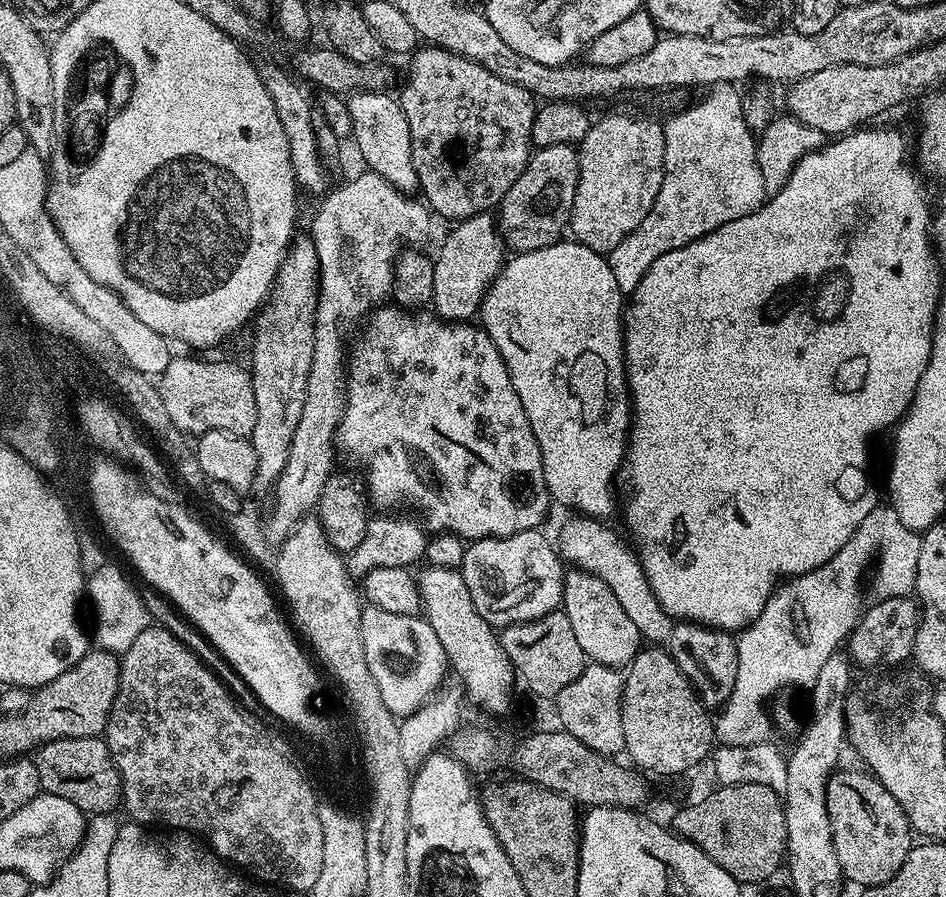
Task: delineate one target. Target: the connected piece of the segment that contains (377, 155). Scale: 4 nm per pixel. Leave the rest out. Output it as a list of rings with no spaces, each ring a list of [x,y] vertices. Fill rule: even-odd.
[[[355,91],[347,97],[346,103],[350,110],[350,122],[352,123],[351,139],[356,140],[356,148],[360,156],[365,160],[367,171],[376,172],[390,186],[405,194],[412,194],[419,189],[418,174],[414,170],[414,158],[410,150],[410,126],[406,123],[406,114],[402,114],[402,106],[395,95],[387,96],[387,91]]]

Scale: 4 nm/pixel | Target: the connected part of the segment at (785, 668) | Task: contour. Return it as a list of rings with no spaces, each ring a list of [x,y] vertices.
[[[877,506],[862,518],[862,526],[854,530],[850,542],[830,558],[822,566],[801,576],[793,576],[787,582],[781,583],[773,591],[766,602],[762,614],[753,624],[748,625],[739,633],[736,641],[738,650],[738,678],[734,682],[734,690],[728,701],[722,705],[722,711],[714,720],[714,736],[725,746],[720,745],[712,756],[714,772],[721,785],[752,784],[764,785],[782,790],[786,786],[787,757],[779,748],[768,742],[763,742],[771,732],[774,732],[773,721],[767,707],[760,708],[764,699],[775,697],[781,690],[791,689],[791,684],[810,686],[818,678],[818,670],[826,663],[826,658],[834,654],[847,641],[856,623],[862,615],[860,604],[860,579],[868,568],[868,559],[877,552],[876,577],[872,580],[873,597],[885,600],[895,596],[912,596],[916,590],[918,578],[918,554],[920,553],[921,533],[907,528],[898,518],[898,514],[890,506]]]

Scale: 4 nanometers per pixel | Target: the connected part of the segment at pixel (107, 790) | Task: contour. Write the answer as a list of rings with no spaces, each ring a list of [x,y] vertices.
[[[100,736],[86,738],[62,738],[41,744],[35,749],[34,759],[38,770],[38,782],[41,789],[50,794],[58,794],[58,798],[66,798],[66,802],[74,802],[78,810],[85,814],[112,814],[121,807],[124,798],[124,787],[120,775],[112,761],[112,752],[108,749],[107,739]]]

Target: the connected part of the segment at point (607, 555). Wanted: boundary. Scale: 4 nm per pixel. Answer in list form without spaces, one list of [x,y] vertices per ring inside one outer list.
[[[576,514],[560,528],[556,549],[561,559],[571,567],[580,568],[602,578],[614,596],[623,602],[623,609],[638,626],[641,637],[652,644],[664,644],[670,636],[673,619],[649,588],[649,580],[641,568],[640,559],[629,546],[624,546],[617,534],[597,517]]]

